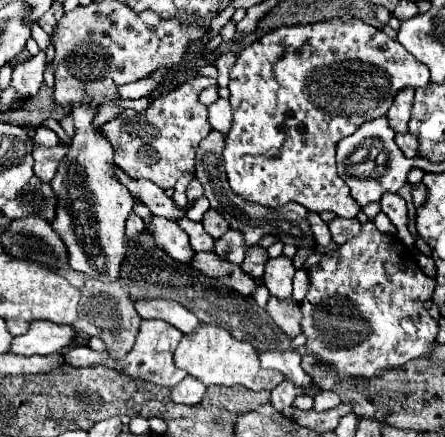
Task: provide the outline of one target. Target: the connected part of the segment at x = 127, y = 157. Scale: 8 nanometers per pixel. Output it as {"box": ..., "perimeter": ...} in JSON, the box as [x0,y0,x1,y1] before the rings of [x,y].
{"box":[102,76,216,190],"perimeter":[[[198,76],[156,98],[144,112],[122,110],[114,120],[102,124],[102,132],[114,146],[116,164],[136,180],[146,178],[164,190],[174,188],[184,172],[194,170],[198,144],[212,130],[208,124],[208,106],[198,98],[208,86],[216,86],[216,80]]]}

